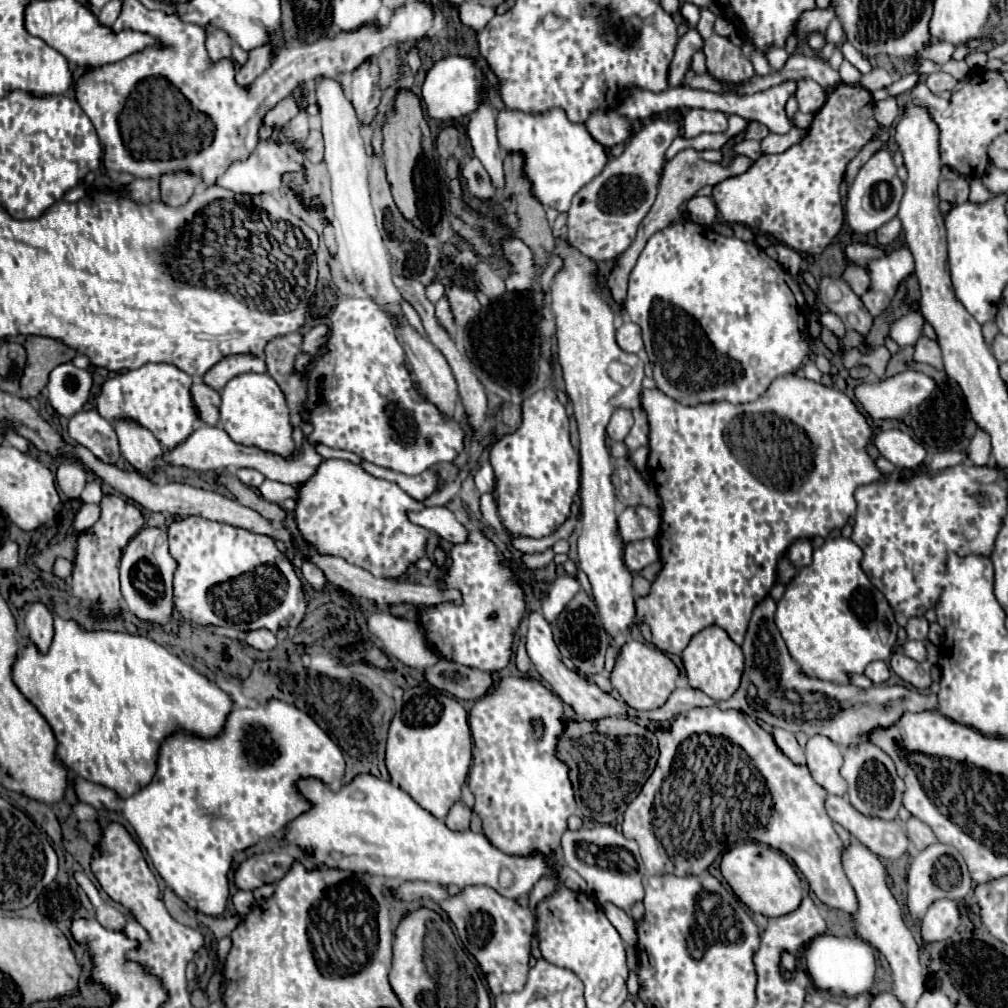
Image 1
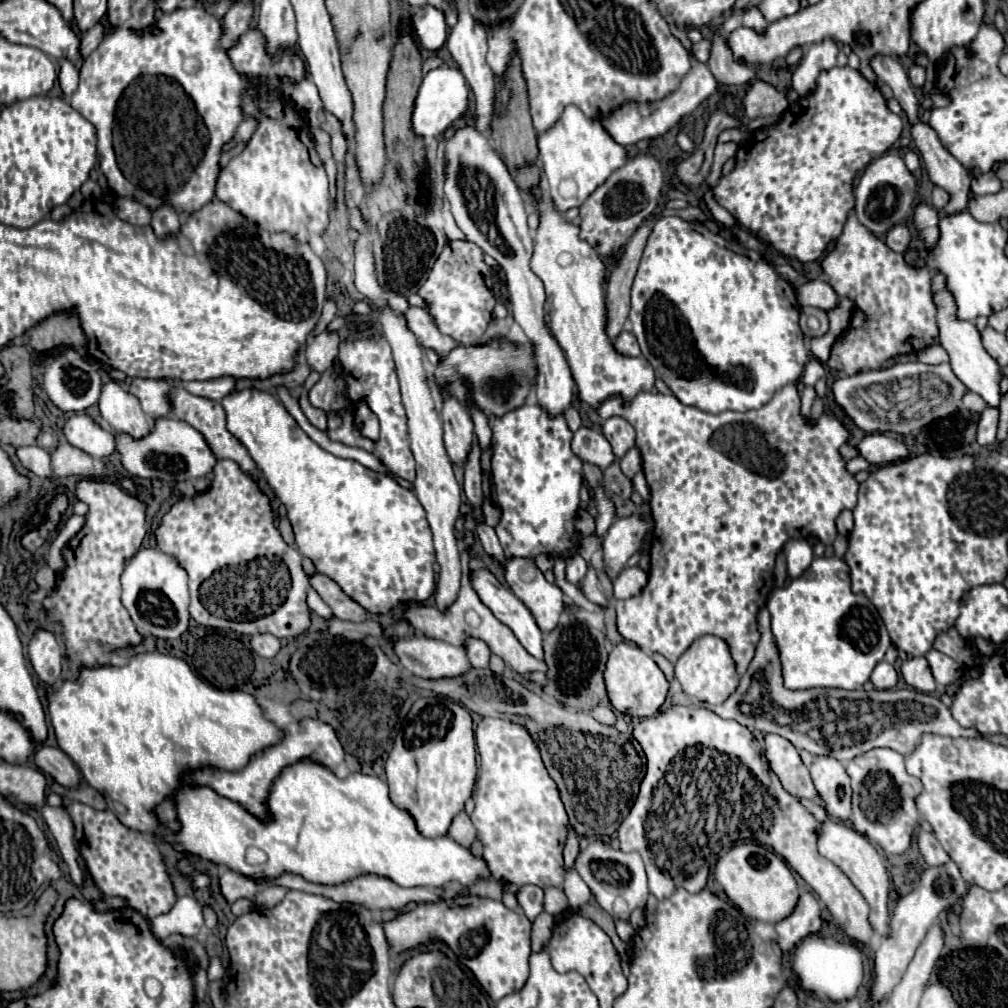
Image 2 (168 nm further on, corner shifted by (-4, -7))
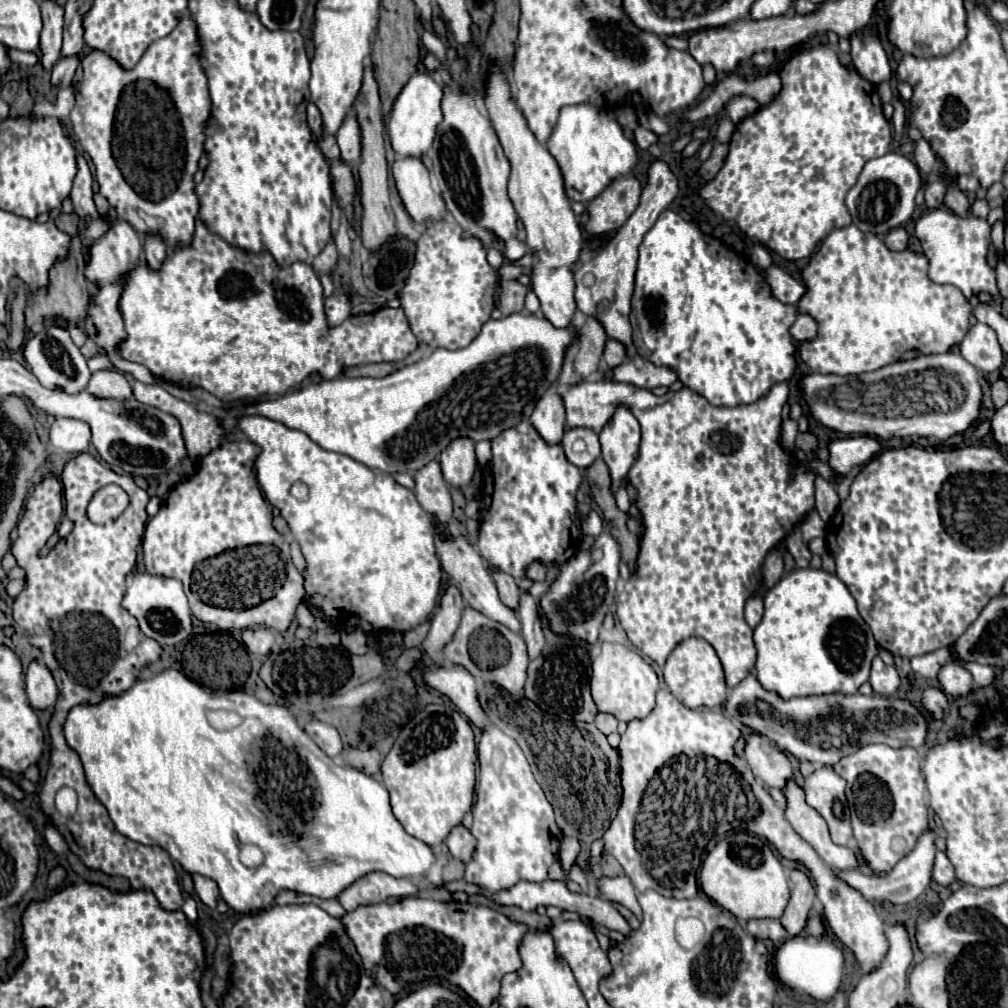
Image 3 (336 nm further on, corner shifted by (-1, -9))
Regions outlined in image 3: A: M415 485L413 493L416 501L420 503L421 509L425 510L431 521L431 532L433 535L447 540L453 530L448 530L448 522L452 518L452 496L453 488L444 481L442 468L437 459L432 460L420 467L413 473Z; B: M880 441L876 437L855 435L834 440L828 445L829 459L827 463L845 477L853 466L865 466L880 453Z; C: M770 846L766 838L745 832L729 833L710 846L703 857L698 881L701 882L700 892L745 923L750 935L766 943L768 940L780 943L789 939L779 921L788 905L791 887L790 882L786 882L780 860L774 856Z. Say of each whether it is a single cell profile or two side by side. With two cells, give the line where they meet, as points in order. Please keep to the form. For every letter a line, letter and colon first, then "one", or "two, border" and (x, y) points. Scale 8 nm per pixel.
A: one
B: one
C: two, border (778, 921), (771, 918), (752, 918), (744, 922)

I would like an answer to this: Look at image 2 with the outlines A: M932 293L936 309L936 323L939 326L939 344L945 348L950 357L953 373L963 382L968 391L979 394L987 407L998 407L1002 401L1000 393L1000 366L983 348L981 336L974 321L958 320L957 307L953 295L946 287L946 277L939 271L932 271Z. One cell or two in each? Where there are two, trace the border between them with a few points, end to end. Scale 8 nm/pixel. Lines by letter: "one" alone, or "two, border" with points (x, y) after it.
A: one

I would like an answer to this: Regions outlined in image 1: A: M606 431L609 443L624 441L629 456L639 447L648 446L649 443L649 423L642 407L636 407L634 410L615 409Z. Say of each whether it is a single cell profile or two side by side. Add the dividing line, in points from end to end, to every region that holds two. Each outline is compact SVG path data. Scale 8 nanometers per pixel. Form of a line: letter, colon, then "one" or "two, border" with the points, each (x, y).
A: two, border (632, 410), (633, 424), (624, 440)

